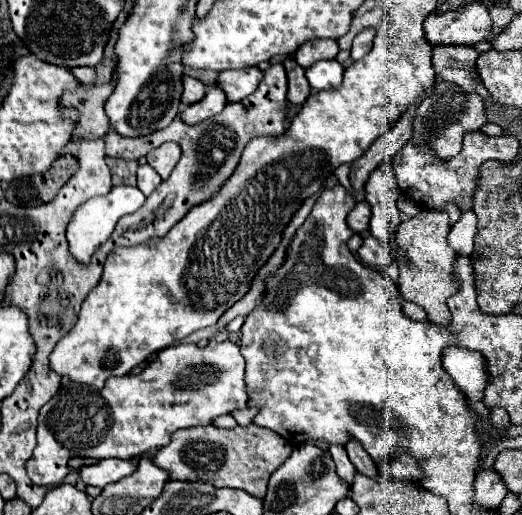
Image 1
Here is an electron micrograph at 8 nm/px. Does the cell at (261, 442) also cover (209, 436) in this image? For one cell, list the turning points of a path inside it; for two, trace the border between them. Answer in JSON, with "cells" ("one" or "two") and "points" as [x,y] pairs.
{"cells":"one","points":[[259,439]]}

